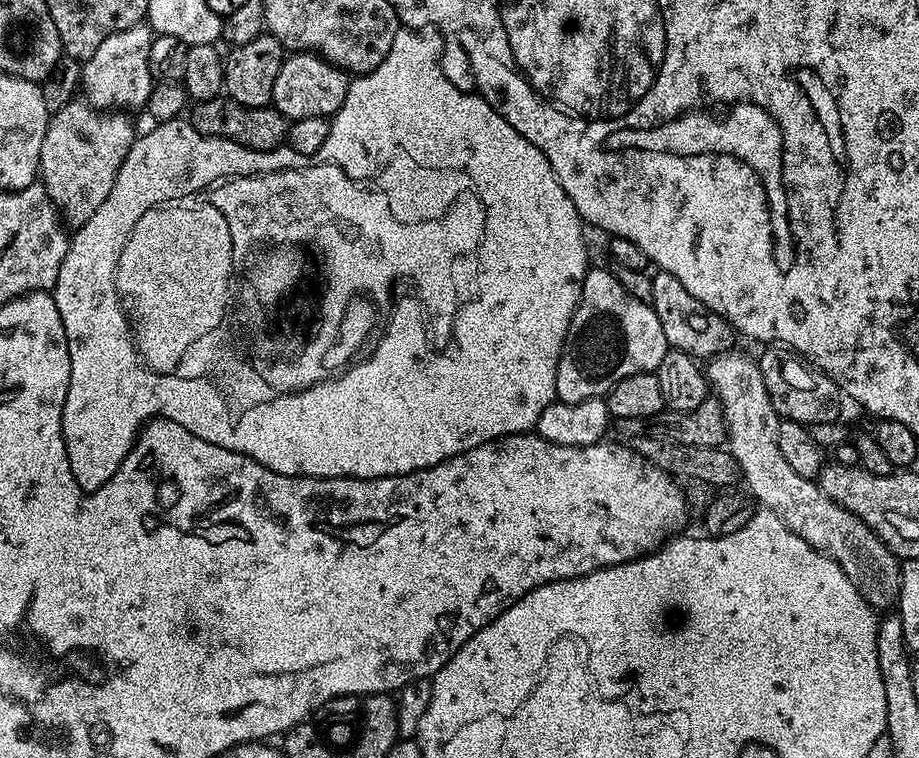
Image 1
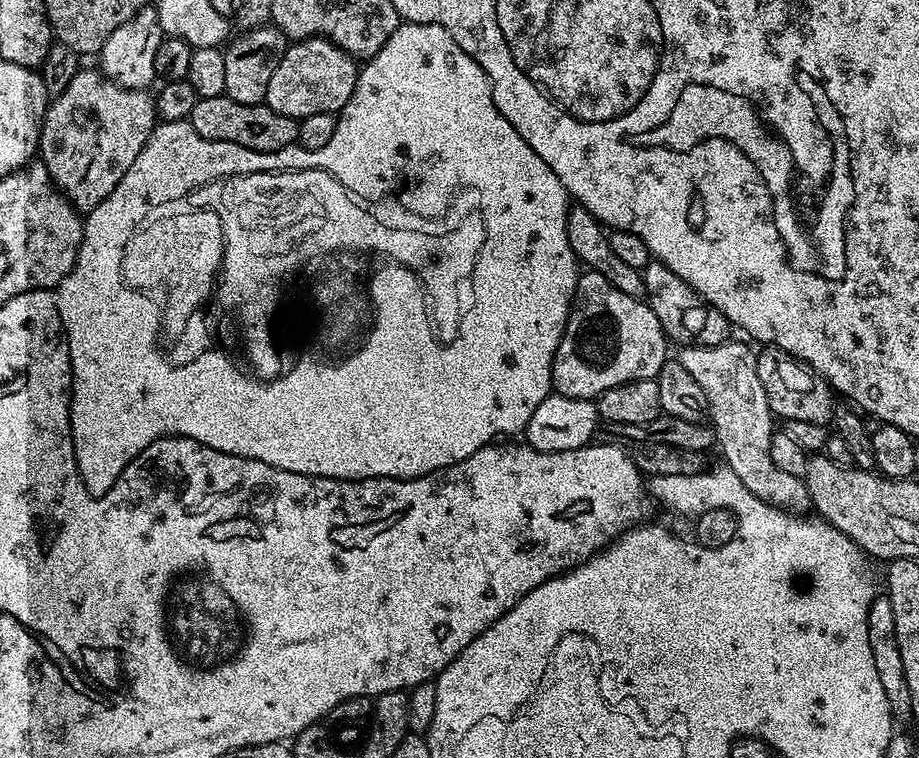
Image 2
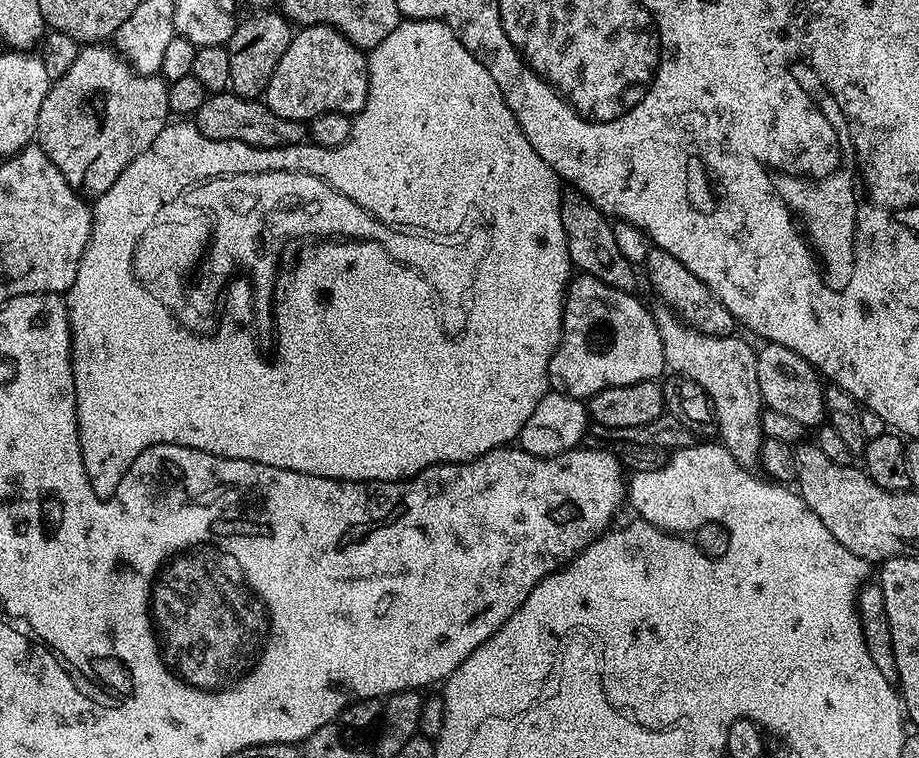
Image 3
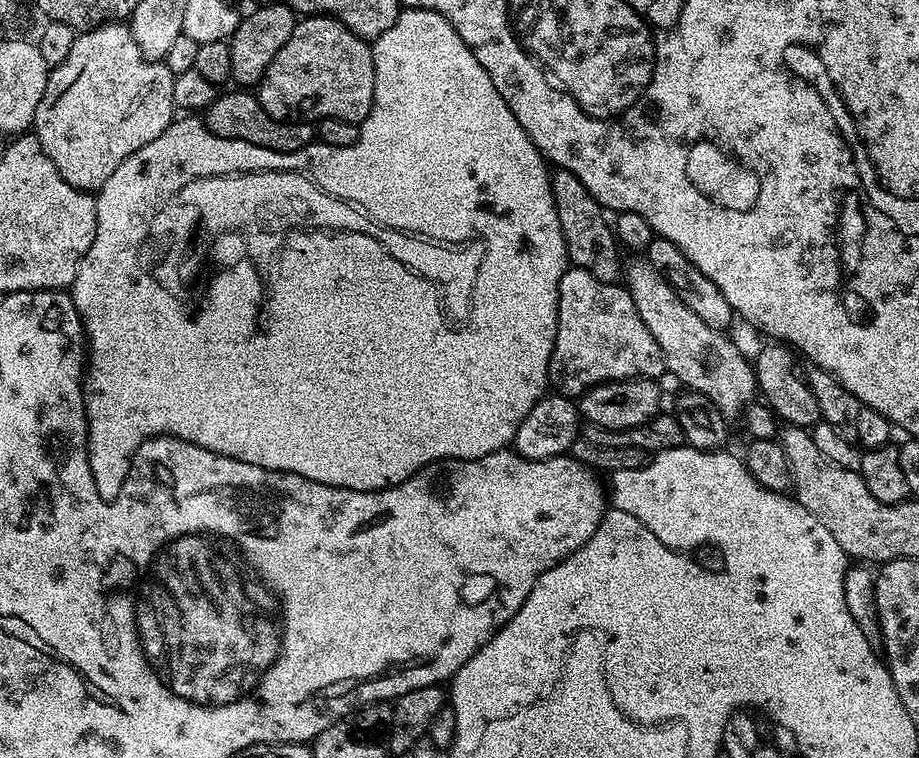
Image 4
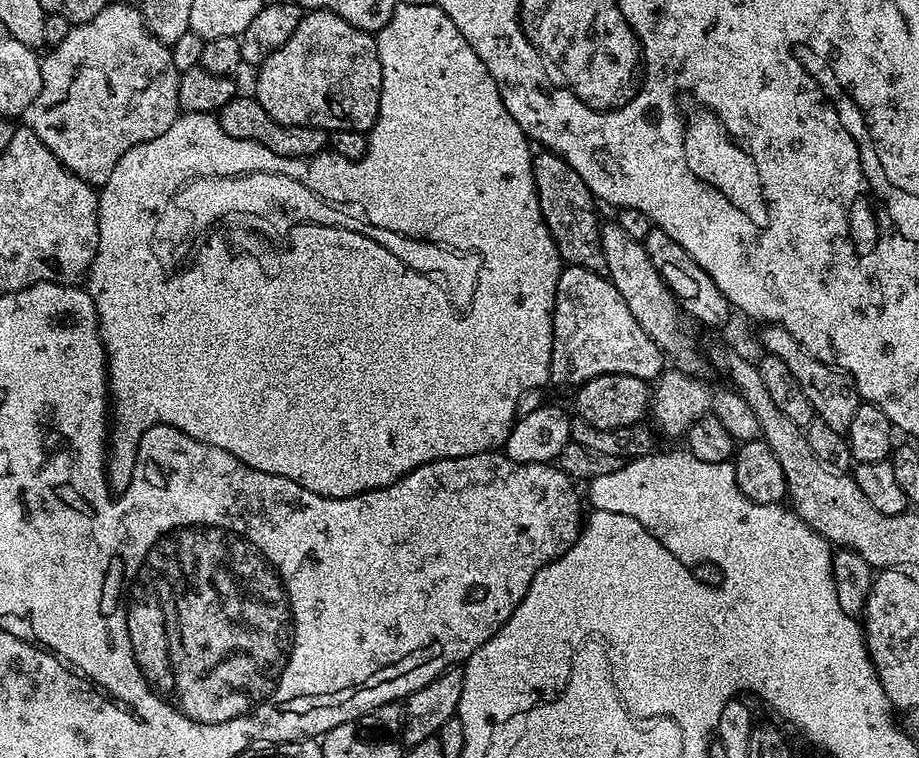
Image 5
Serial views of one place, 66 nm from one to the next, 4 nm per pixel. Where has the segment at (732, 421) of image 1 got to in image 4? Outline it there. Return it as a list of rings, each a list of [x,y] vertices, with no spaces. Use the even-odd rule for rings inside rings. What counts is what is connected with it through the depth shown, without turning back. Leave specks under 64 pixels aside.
[[[640,254],[633,255],[631,259],[629,264],[627,261],[623,265],[622,284],[627,288],[630,298],[634,298],[634,306],[638,310],[638,316],[642,318],[642,322],[646,322],[646,330],[650,330],[650,334],[654,334],[654,342],[658,342],[664,355],[665,369],[669,373],[673,372],[685,384],[683,386],[685,389],[698,391],[706,398],[710,398],[710,402],[714,402],[714,406],[718,406],[722,415],[729,418],[739,417],[744,409],[753,403],[758,392],[753,361],[749,357],[747,360],[740,353],[740,348],[731,340],[731,335],[706,326],[706,322],[702,322],[702,318],[698,318],[698,314],[694,314],[694,310],[690,310],[690,306],[686,306],[686,302],[682,302],[682,298],[678,298],[678,294],[672,289],[670,282],[666,282],[663,274],[648,259]]]

